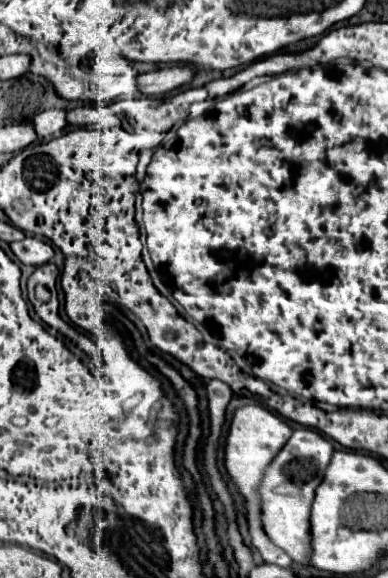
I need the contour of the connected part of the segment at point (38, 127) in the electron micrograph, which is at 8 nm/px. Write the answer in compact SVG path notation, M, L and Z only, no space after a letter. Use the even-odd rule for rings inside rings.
M44 110L32 120L34 132L40 140L50 140L66 128L66 112L64 110Z

